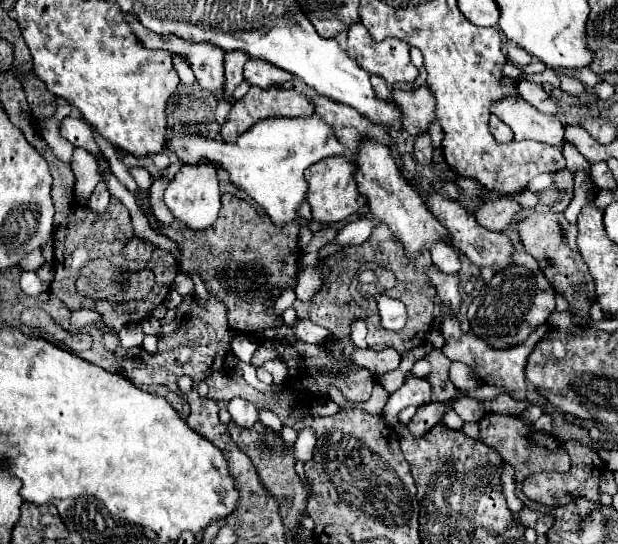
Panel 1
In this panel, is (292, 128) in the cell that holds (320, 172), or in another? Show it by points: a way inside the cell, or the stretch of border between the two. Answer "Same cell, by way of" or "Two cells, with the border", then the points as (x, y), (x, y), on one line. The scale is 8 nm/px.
Two cells, with the border (306, 200), (309, 184), (304, 178), (305, 171), (311, 165), (322, 162), (323, 159), (343, 156)

